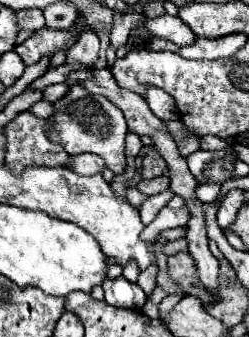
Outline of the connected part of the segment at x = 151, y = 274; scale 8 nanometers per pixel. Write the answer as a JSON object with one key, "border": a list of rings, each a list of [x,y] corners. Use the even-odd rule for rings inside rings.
{"border":[[[156,260],[146,271],[140,273],[137,284],[142,288],[147,296],[149,296],[156,286],[157,262]]]}

